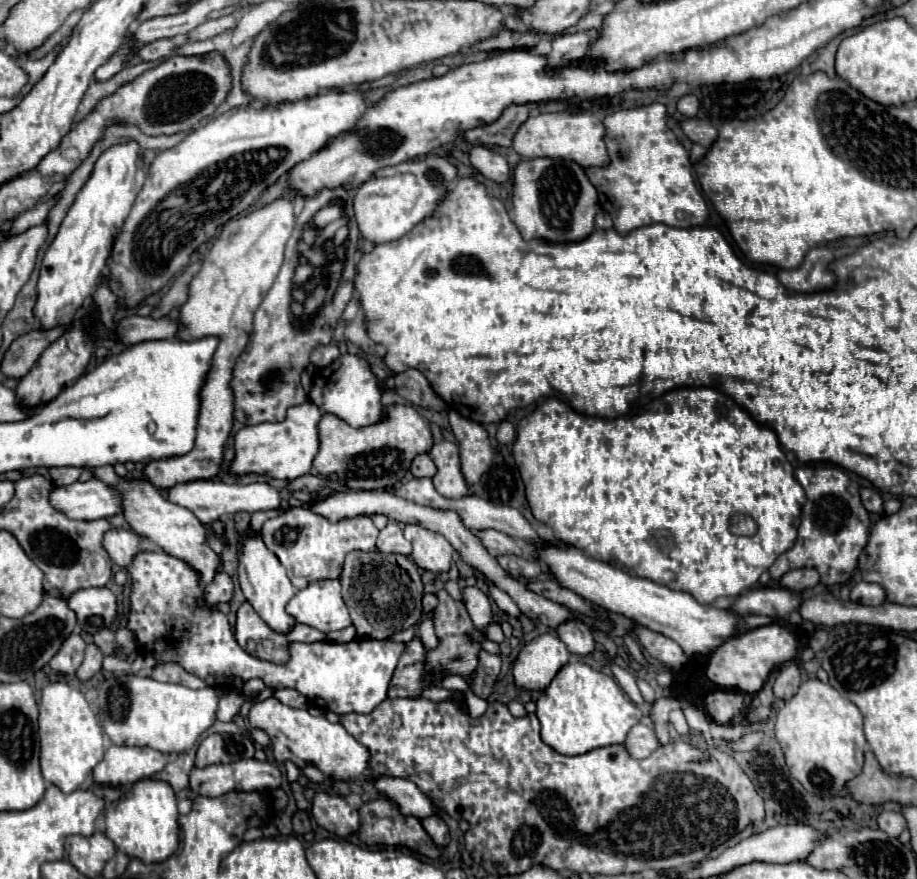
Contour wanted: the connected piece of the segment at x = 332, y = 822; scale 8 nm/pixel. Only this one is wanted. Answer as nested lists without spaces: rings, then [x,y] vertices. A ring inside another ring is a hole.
[[[325,792],[315,794],[311,812],[319,826],[339,838],[347,838],[359,830],[357,810],[353,810],[341,796],[329,796]]]

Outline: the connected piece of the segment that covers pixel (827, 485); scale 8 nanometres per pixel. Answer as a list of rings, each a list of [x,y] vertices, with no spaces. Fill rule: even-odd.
[[[799,466],[795,470],[797,482],[807,494],[807,502],[801,510],[801,524],[793,548],[777,556],[771,566],[771,578],[777,582],[785,572],[795,568],[815,568],[821,576],[821,584],[835,586],[851,580],[857,568],[857,558],[863,552],[869,538],[869,512],[859,498],[859,484],[851,476],[835,466]],[[867,520],[867,530],[865,530]]]

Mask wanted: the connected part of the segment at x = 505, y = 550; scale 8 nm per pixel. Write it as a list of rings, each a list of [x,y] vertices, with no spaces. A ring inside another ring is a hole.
[[[479,530],[475,532],[475,536],[483,542],[485,550],[497,558],[497,556],[503,556],[503,554],[523,554],[521,550],[521,544],[517,540],[513,540],[511,536],[499,532],[499,530]]]

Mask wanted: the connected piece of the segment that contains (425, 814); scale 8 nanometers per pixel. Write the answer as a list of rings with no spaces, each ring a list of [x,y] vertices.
[[[377,778],[375,788],[383,794],[387,794],[399,808],[401,812],[405,812],[405,816],[415,816],[419,820],[435,816],[439,810],[435,806],[435,802],[423,794],[411,780],[405,778]]]

